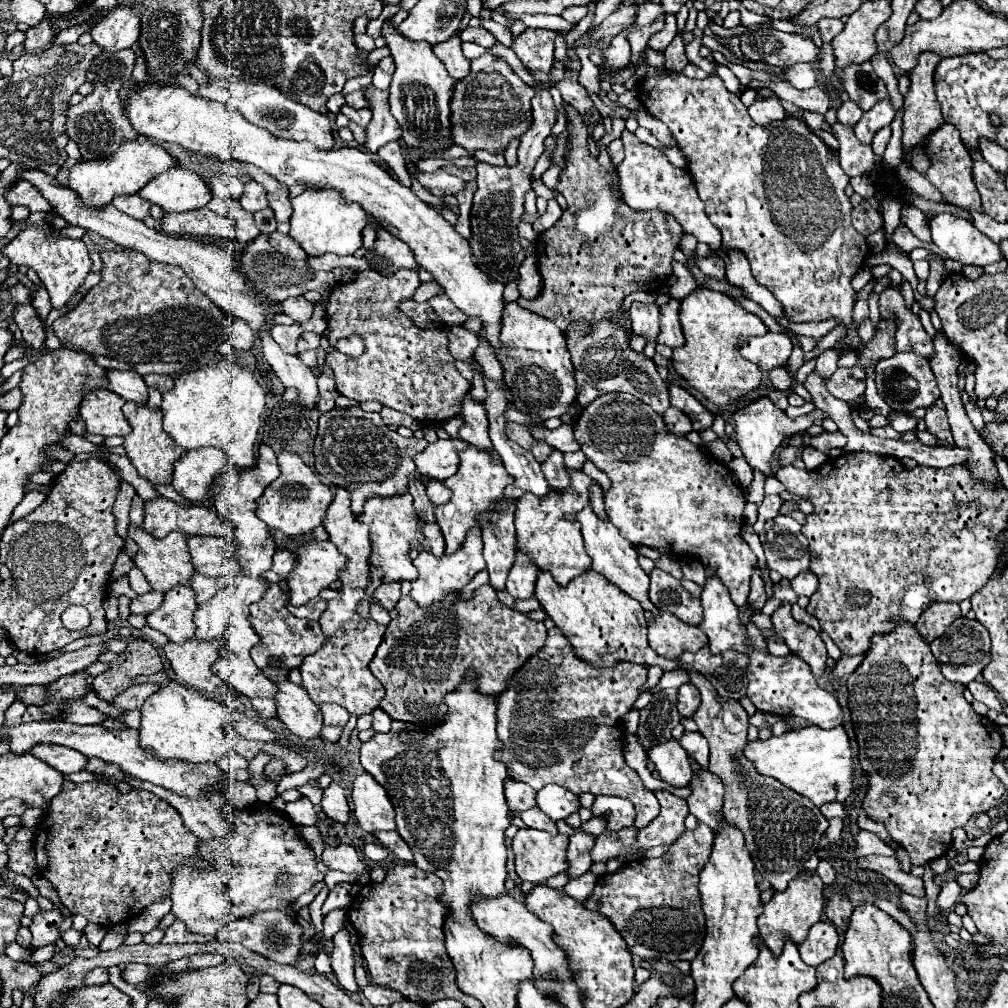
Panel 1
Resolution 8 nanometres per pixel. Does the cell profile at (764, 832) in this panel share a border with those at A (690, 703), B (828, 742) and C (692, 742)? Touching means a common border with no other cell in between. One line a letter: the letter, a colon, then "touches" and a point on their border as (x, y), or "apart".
A: touches (698, 694)
B: touches (776, 779)
C: touches (708, 745)

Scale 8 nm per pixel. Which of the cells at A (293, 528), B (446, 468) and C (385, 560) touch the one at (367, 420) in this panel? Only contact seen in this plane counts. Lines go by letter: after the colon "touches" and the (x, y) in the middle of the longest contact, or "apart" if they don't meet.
A: touches (320, 479)
B: touches (415, 456)
C: touches (382, 496)

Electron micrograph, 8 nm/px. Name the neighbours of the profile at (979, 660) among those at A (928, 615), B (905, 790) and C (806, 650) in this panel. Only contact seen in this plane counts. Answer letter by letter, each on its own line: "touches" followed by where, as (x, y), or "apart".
A: touches (945, 630)
B: touches (941, 670)
C: apart

